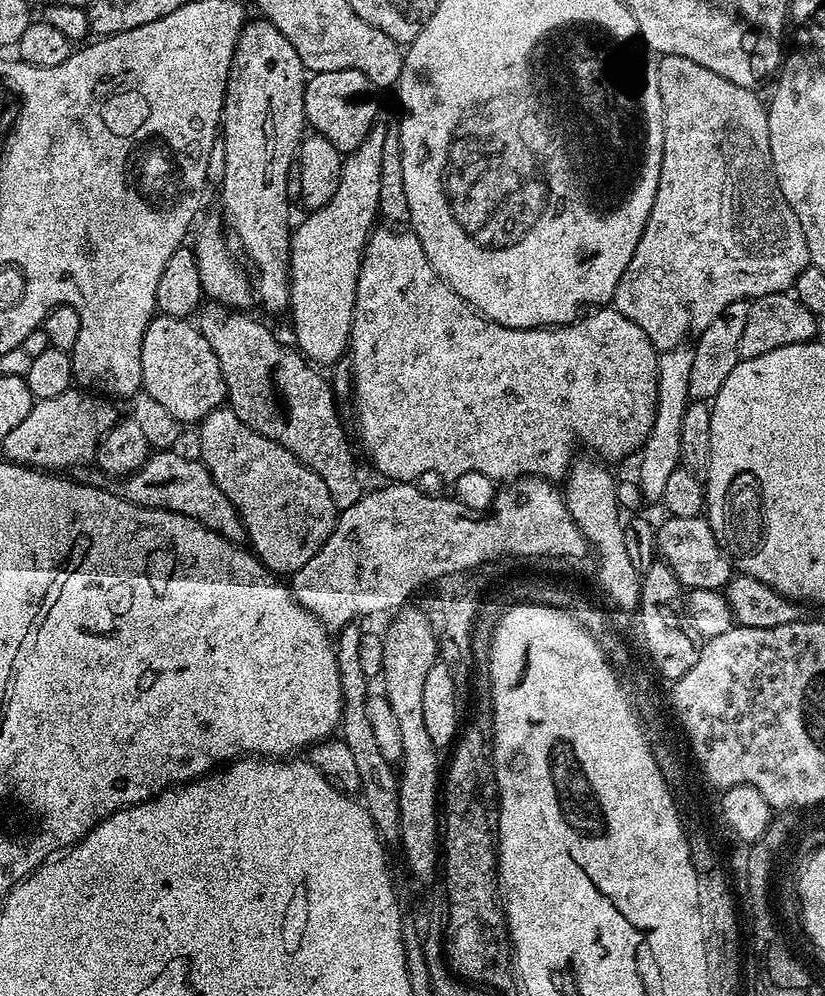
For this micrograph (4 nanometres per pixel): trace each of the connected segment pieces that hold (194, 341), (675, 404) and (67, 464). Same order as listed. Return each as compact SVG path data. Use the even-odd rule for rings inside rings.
M157 314L146 326L146 334L142 338L142 388L147 396L158 401L165 410L170 410L170 414L174 414L174 418L184 426L199 425L201 420L205 420L226 400L226 386L222 382L222 370L218 366L218 358L210 342L206 342L199 327L191 319L182 316Z
M688 346L671 348L659 353L659 357L656 417L644 447L638 453L638 459L640 459L638 483L645 501L648 502L652 502L652 500L663 501L666 482L669 481L670 474L674 474L674 470L682 460L680 446L682 442L682 422L690 403L688 398L690 394L690 370L692 369L692 363L694 363L692 348Z
M76 386L67 388L54 398L36 400L30 414L26 414L26 418L22 418L22 422L18 422L18 426L14 426L10 434L6 434L6 442L2 446L3 459L37 470L60 470L56 468L76 468L79 464L91 465L95 461L100 439L116 425L118 413L112 404L115 403L111 399L88 390L81 390Z

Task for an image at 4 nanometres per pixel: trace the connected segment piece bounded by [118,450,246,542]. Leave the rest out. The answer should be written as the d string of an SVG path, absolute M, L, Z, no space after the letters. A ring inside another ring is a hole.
M156 450L149 455L138 470L119 481L119 495L126 502L137 504L143 508L161 508L174 514L182 514L186 518L194 518L202 526L214 530L222 538L233 542L245 539L244 523L238 510L222 494L218 482L206 470L199 459L183 456L180 450Z

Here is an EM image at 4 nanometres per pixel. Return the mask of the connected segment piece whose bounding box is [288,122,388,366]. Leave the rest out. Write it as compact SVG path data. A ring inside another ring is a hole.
M378 122L370 130L370 134L358 146L358 150L347 153L343 157L344 169L338 182L338 190L334 190L334 198L326 202L326 206L309 211L308 217L299 225L295 225L290 242L290 266L288 276L291 283L288 302L292 312L292 332L296 335L295 347L304 355L305 360L316 366L329 364L335 366L345 359L352 338L352 319L356 305L358 276L360 263L364 257L364 247L374 231L378 220L378 190L382 190L382 148L388 133L385 125Z

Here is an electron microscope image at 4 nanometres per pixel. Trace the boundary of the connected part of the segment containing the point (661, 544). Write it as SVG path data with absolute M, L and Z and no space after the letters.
M703 515L690 518L668 516L655 529L655 547L664 563L669 564L685 589L711 588L720 590L734 575L734 567L724 549L720 547L711 526Z

